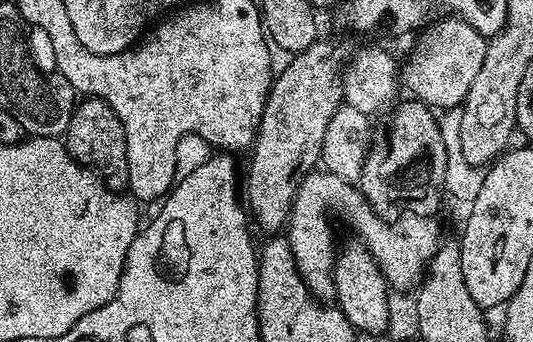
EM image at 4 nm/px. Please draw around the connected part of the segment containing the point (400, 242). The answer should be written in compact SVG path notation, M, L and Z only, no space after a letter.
M312 170L299 183L295 200L291 203L285 239L305 286L316 298L331 298L335 295L333 270L337 247L331 241L331 224L327 221L327 212L336 212L347 219L348 226L356 232L352 233L379 263L383 277L392 289L414 289L422 280L427 263L441 243L439 224L435 218L408 214L398 222L385 220L368 206L367 199L352 181L342 180L337 174L326 170Z

